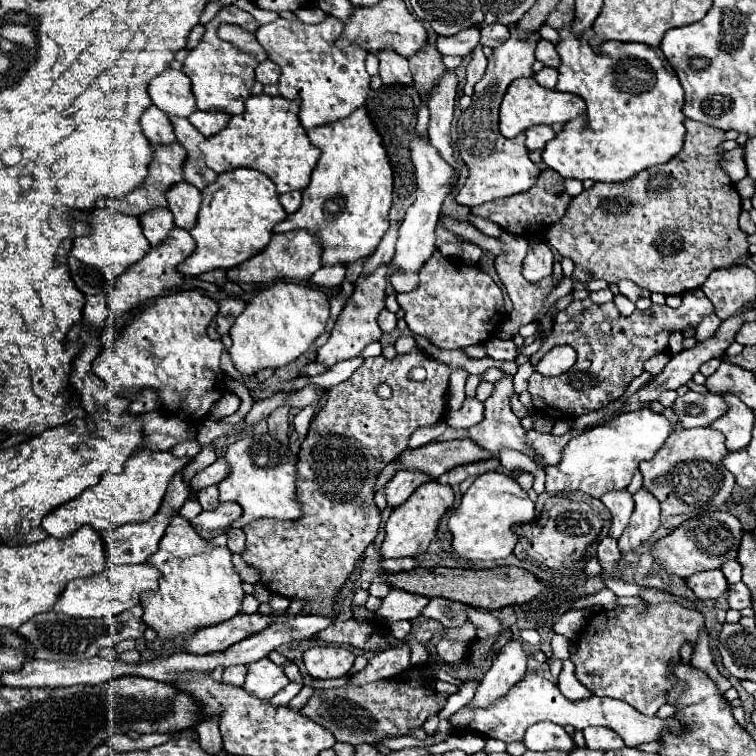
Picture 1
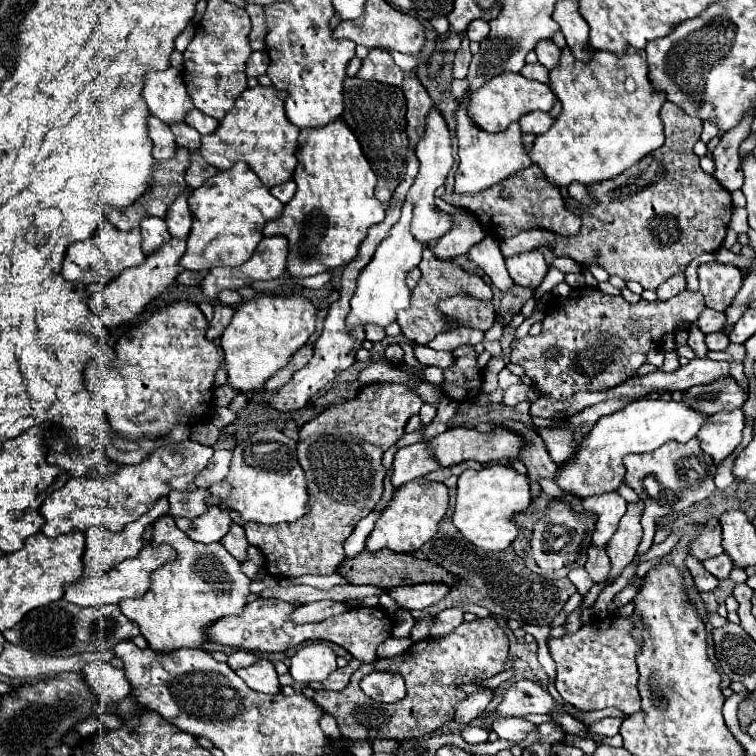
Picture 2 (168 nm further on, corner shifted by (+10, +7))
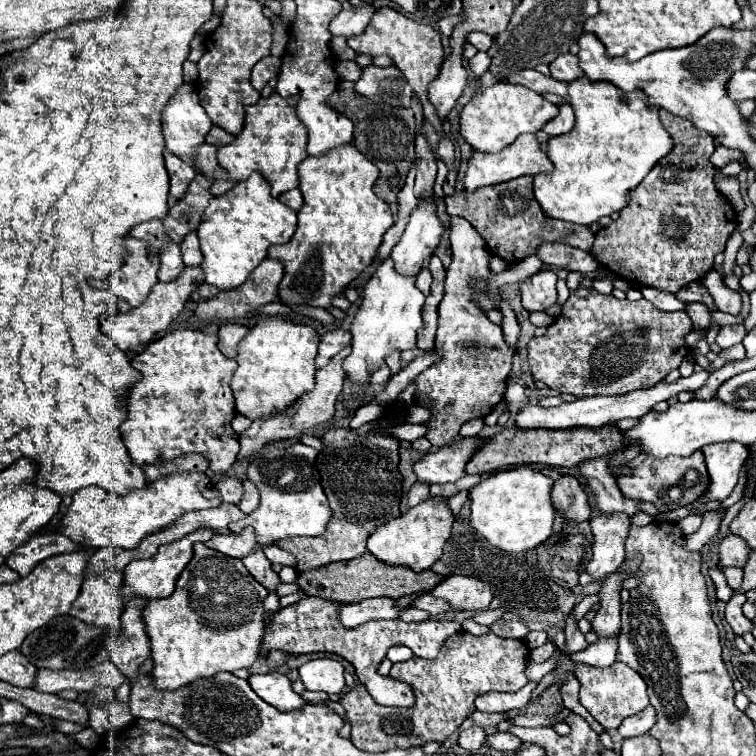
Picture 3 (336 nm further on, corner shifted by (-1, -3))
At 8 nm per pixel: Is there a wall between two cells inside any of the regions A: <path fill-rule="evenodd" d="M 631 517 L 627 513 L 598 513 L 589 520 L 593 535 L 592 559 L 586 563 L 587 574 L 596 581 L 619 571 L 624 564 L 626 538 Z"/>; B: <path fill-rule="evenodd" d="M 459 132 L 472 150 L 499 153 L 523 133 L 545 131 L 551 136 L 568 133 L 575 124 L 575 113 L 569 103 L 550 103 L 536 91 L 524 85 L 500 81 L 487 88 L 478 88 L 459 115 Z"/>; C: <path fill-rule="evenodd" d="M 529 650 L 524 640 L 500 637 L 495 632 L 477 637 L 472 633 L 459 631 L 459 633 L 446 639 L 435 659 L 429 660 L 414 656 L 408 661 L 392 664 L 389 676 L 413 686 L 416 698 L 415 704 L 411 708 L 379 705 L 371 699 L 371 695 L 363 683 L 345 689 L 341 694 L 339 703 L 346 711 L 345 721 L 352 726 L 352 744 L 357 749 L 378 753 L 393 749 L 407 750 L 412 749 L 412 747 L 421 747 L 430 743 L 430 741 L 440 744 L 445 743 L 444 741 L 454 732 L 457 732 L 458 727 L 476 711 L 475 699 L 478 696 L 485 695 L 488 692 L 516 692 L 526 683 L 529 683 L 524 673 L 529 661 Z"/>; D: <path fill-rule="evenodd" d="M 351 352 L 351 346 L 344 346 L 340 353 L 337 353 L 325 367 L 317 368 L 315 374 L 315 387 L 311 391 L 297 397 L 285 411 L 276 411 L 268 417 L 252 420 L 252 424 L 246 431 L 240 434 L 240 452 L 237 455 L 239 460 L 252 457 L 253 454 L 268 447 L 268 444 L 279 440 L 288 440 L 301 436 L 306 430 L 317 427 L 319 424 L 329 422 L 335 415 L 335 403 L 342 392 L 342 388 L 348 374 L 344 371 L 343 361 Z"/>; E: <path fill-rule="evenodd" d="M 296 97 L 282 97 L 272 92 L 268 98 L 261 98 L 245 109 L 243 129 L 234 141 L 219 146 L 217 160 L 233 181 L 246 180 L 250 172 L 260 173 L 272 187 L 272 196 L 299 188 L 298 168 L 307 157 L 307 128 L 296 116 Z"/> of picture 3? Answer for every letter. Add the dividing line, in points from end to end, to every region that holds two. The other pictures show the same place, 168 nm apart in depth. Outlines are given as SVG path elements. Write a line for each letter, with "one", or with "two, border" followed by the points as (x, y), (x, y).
A: one
B: two, border (559, 105), (557, 114), (541, 129)
C: one
D: one
E: one

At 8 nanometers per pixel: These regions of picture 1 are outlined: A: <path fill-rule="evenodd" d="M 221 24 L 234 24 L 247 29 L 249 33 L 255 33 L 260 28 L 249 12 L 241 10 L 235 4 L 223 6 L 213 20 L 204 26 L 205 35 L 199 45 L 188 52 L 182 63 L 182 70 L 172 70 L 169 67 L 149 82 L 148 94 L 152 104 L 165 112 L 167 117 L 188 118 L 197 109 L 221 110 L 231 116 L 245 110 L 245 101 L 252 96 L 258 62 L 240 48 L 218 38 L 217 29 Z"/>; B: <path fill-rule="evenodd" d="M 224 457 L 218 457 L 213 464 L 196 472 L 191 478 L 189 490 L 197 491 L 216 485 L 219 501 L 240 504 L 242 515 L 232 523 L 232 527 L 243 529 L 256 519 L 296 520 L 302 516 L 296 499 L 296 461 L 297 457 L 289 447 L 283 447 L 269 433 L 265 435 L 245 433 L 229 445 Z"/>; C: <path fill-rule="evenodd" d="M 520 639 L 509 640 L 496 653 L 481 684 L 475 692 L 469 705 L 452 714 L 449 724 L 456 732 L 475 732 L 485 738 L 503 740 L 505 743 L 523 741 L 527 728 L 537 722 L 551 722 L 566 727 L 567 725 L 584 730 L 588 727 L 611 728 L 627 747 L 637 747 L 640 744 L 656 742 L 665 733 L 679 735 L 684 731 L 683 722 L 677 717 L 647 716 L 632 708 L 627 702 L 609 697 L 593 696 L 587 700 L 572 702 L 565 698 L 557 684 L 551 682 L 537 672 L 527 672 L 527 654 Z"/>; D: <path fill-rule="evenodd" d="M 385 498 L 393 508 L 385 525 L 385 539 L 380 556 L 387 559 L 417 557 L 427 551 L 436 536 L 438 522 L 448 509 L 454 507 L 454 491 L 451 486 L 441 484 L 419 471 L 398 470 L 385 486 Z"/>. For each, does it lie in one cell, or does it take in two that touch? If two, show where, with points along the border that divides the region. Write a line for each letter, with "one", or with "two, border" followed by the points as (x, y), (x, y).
A: two, border (180, 71), (190, 81), (191, 92), (197, 108)
B: two, border (224, 456), (229, 470), (217, 486)
C: two, border (525, 672), (503, 695), (500, 695), (490, 704), (484, 707), (470, 704)
D: two, border (430, 479), (421, 483), (403, 503), (393, 508)

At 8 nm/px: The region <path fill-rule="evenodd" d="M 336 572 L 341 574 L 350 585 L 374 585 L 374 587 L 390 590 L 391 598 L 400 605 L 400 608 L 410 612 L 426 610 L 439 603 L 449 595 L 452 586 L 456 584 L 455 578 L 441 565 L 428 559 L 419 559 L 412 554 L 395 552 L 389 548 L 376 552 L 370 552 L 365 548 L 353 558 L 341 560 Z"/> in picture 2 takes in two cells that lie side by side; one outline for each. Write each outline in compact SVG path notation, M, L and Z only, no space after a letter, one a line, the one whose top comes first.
M365 548L355 554L353 558L341 560L336 572L341 574L350 585L374 585L374 587L388 590L419 583L445 583L449 586L456 584L455 578L447 573L441 565L428 559L419 559L412 554L395 552L389 548L380 549L376 552L370 552Z
M419 583L416 585L394 587L390 596L407 611L426 610L445 599L452 586L445 583Z

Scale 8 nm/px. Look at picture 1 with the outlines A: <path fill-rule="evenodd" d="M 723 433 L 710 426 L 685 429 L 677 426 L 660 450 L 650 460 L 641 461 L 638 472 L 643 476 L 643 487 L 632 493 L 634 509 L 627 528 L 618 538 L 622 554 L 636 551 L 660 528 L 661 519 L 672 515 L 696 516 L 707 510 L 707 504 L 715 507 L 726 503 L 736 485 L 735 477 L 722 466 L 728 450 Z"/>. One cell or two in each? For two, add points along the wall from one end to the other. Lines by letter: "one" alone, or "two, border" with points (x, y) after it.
A: two, border (643, 487), (659, 503), (659, 516), (661, 518)

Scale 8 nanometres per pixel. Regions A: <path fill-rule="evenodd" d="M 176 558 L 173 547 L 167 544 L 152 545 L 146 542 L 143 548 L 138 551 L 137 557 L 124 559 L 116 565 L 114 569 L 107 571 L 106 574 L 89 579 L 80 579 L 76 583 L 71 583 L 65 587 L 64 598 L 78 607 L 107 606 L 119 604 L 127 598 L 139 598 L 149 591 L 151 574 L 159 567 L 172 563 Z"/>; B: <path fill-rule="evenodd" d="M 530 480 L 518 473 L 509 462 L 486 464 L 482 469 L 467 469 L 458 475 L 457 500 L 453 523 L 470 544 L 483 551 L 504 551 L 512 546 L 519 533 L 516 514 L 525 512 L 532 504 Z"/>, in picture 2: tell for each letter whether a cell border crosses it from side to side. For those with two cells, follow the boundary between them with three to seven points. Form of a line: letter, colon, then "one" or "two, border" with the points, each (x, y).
A: one
B: one

